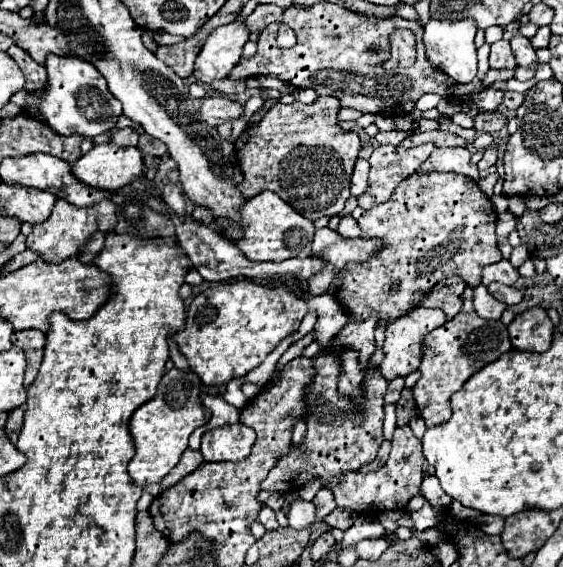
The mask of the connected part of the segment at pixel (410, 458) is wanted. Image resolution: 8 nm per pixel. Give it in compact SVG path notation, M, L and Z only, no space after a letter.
M408 425L396 427L394 437L392 437L390 457L378 471L342 473L338 479L332 479L330 483L326 483L326 489L330 489L334 493L336 505L340 509L352 511L352 513L358 513L358 515L374 517L374 515L378 515L382 511L406 509L408 501L420 491L422 463L424 463L424 453L422 453L420 439L414 437L414 433L412 433L412 429Z

